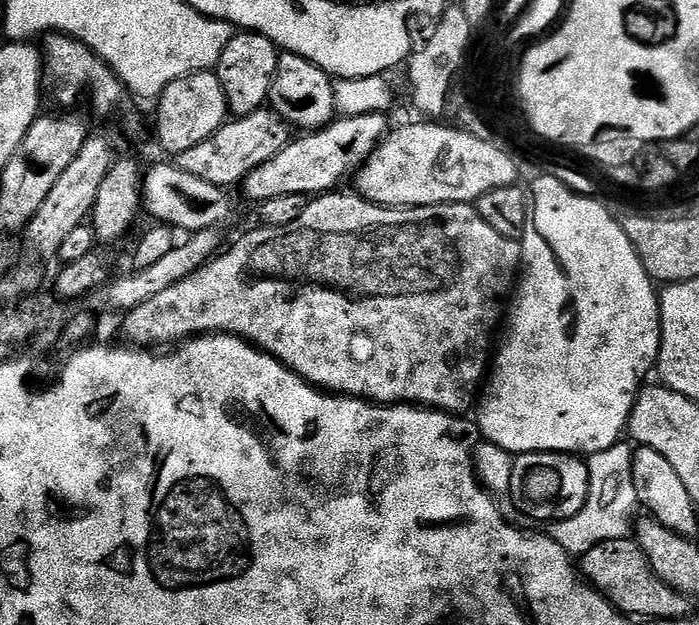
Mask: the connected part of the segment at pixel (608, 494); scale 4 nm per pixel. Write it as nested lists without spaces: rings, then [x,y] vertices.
[[[617,442],[601,452],[591,453],[586,463],[589,468],[589,497],[580,513],[564,520],[557,520],[551,525],[550,535],[568,555],[579,558],[586,550],[594,550],[602,542],[623,540],[633,531],[634,521],[638,516],[638,501],[634,490],[634,474],[632,473],[631,443]]]

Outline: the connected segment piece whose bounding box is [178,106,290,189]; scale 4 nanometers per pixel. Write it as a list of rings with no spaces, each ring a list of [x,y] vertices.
[[[265,106],[254,114],[238,116],[231,122],[224,123],[218,131],[210,134],[210,138],[206,138],[206,142],[190,146],[190,150],[178,157],[178,163],[186,174],[227,189],[228,184],[239,185],[250,174],[250,170],[258,170],[262,162],[270,162],[278,150],[287,146],[289,139],[290,125],[278,113],[273,112],[271,107]]]

